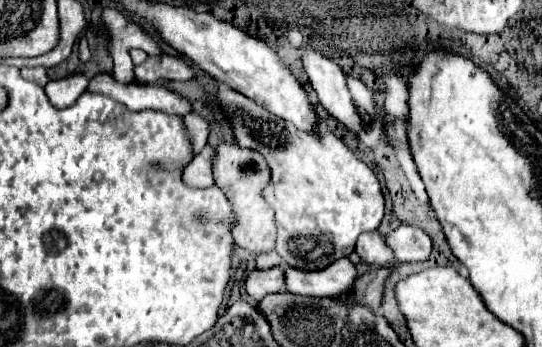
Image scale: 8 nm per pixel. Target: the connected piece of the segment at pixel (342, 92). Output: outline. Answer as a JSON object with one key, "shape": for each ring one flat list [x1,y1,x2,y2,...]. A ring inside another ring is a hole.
{"shape":[[313,48,303,52,303,66,313,90,319,96,319,104,349,132,357,136,365,132,365,122,353,104,345,72]]}

